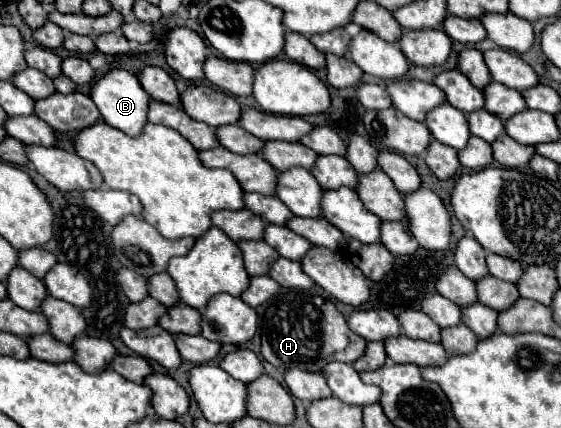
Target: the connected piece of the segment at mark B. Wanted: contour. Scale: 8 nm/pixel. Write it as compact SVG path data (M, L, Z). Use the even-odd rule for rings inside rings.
M111 70L93 84L91 100L97 104L103 120L109 126L119 128L127 136L139 136L147 124L147 110L149 110L149 102L153 98L143 90L143 86L139 84L139 78L135 74L131 74L127 70Z

